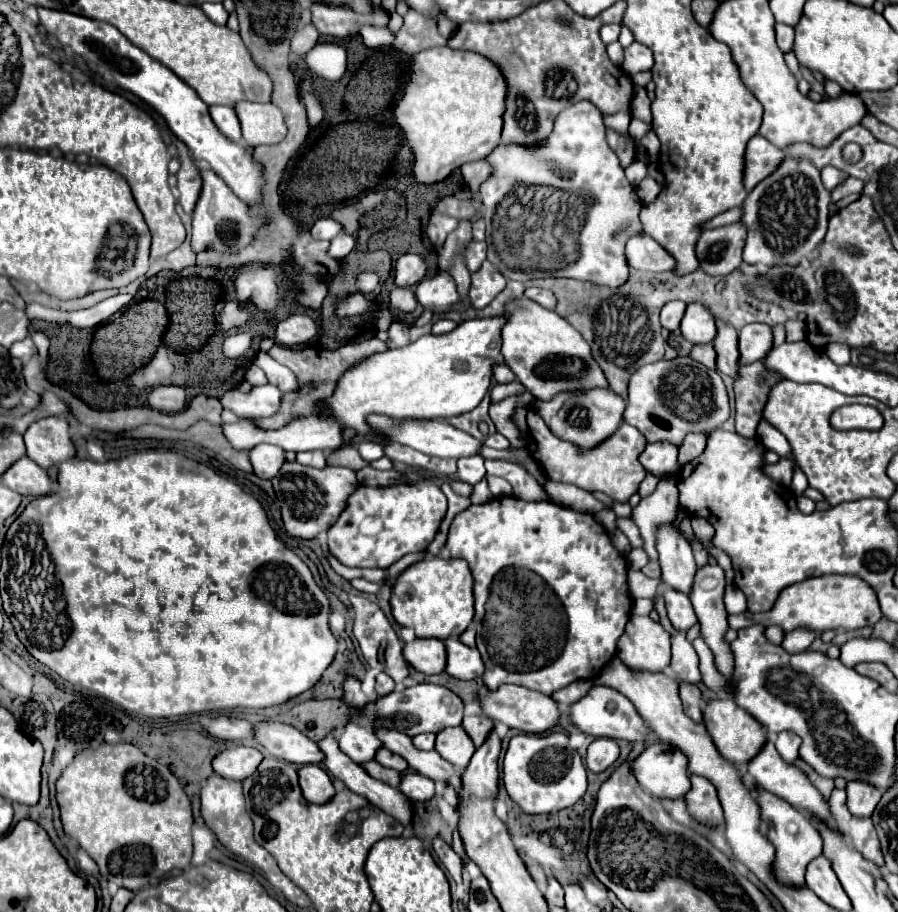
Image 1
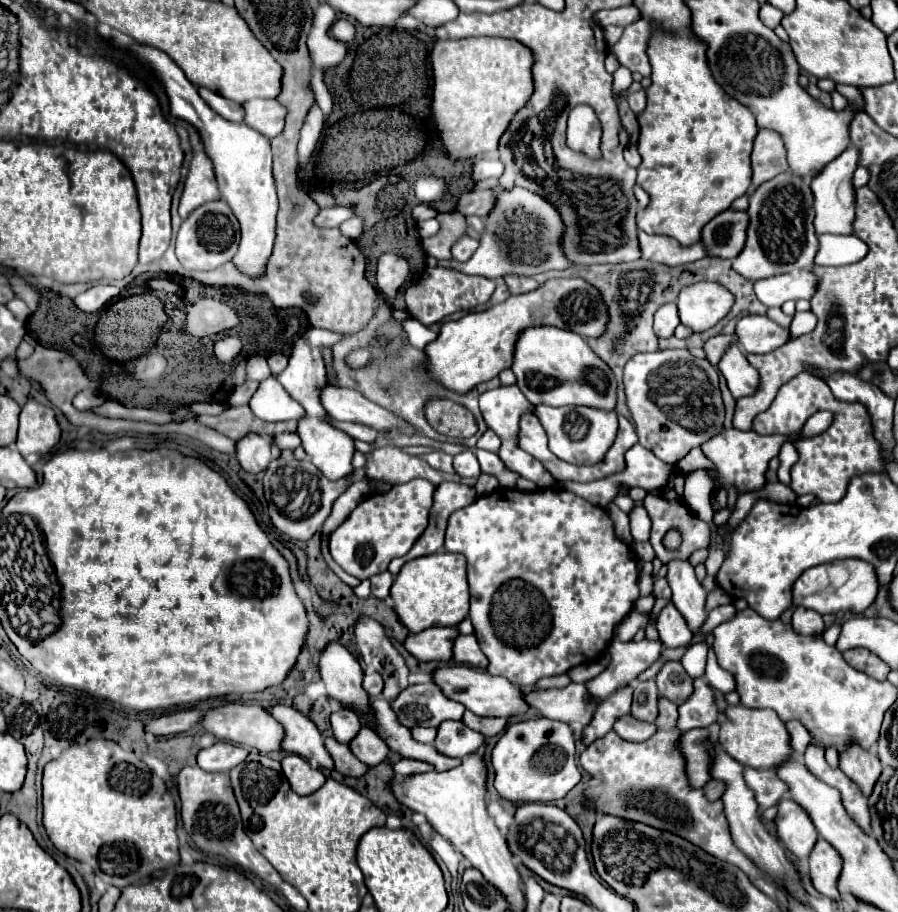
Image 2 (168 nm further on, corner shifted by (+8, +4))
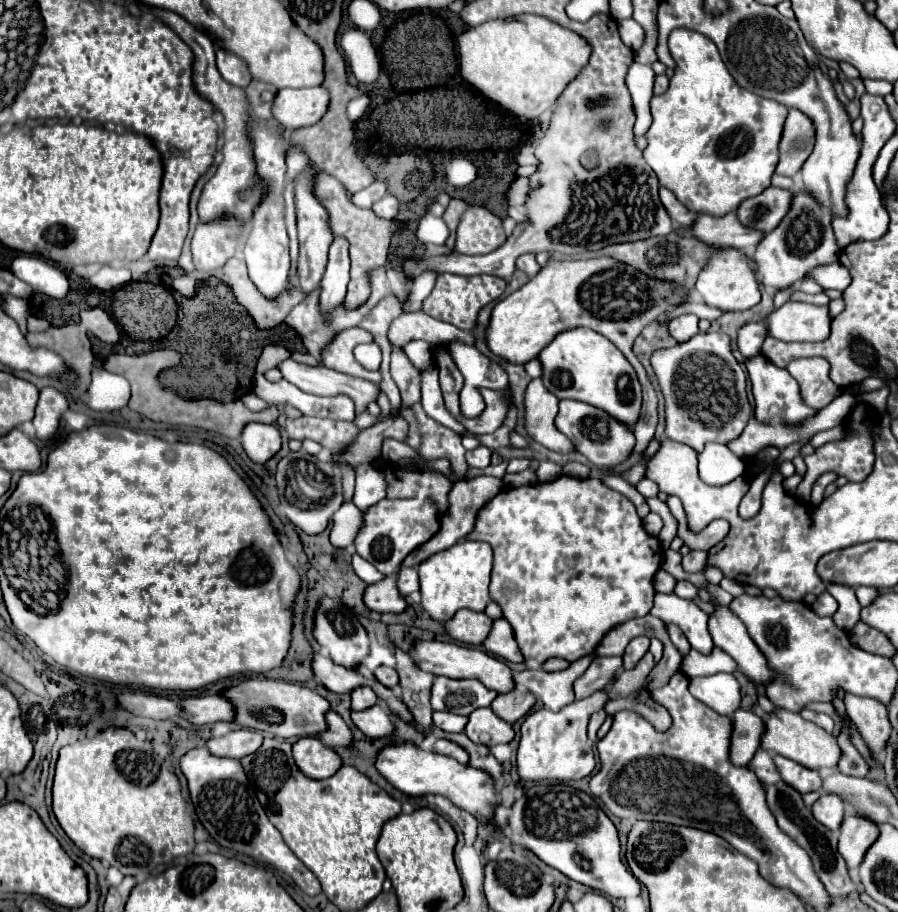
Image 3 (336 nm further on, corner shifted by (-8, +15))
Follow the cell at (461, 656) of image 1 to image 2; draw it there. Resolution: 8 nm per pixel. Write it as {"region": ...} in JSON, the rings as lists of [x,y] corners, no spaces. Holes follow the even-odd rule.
{"region":[[[458,635],[454,643],[454,663],[460,665],[472,665],[478,669],[484,669],[488,665],[488,659],[478,647],[478,641],[474,635]]]}

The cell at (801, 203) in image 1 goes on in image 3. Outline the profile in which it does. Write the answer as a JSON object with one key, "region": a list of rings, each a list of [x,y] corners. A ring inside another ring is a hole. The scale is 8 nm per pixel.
{"region":[[[806,192],[794,194],[792,208],[786,214],[786,218],[780,222],[776,230],[764,236],[764,240],[758,244],[754,252],[760,282],[772,290],[784,290],[806,278],[806,274],[812,272],[812,268],[838,262],[840,248],[836,244],[830,222],[832,216],[824,212],[822,206],[812,196],[808,196]]]}

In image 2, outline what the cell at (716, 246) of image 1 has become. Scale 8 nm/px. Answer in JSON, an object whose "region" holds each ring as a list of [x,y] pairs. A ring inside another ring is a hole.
{"region":[[[724,211],[708,221],[702,229],[700,241],[708,251],[708,257],[734,259],[746,241],[748,213],[746,211]]]}

